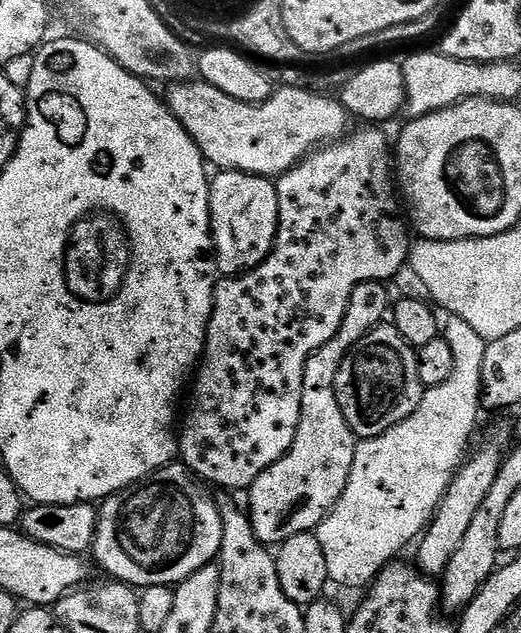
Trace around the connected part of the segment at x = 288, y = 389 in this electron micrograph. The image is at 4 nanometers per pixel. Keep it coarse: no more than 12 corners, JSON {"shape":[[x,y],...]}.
{"shape":[[362,126],[277,177],[278,236],[222,278],[180,424],[199,481],[292,446],[304,366],[411,237]]}

